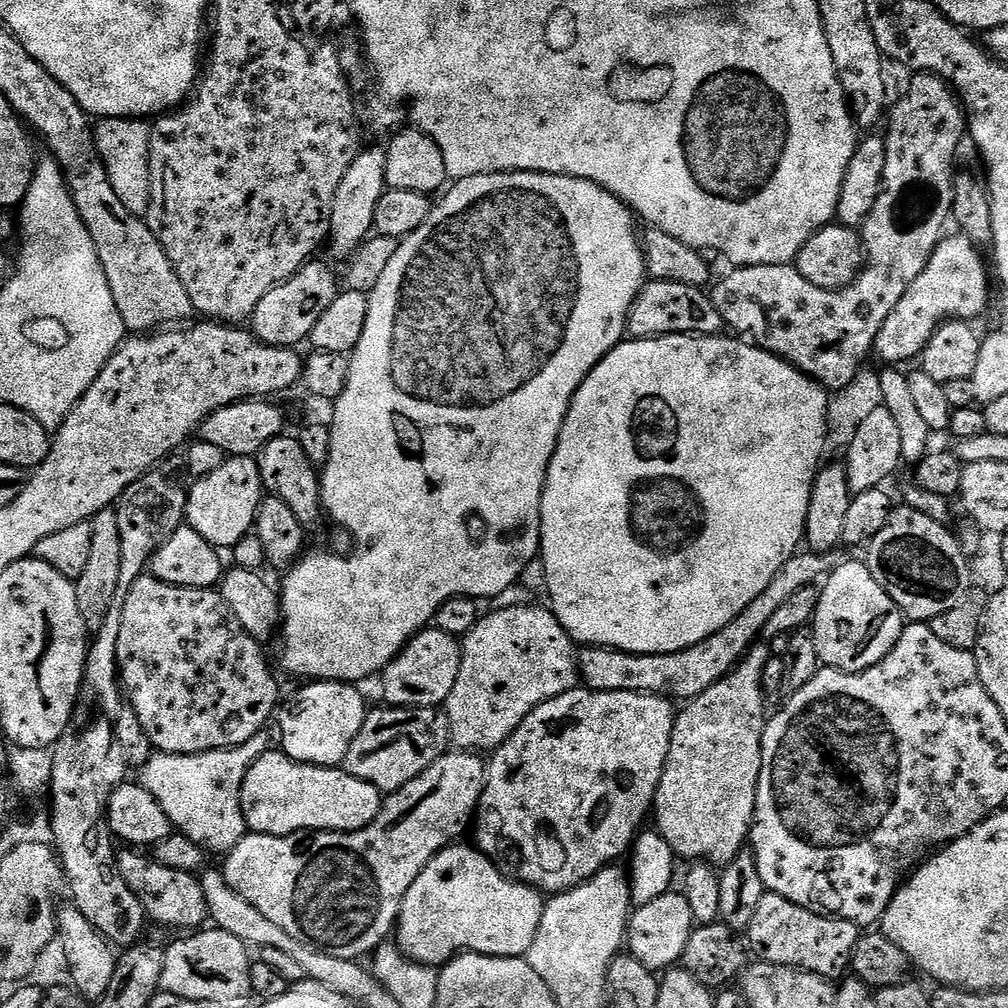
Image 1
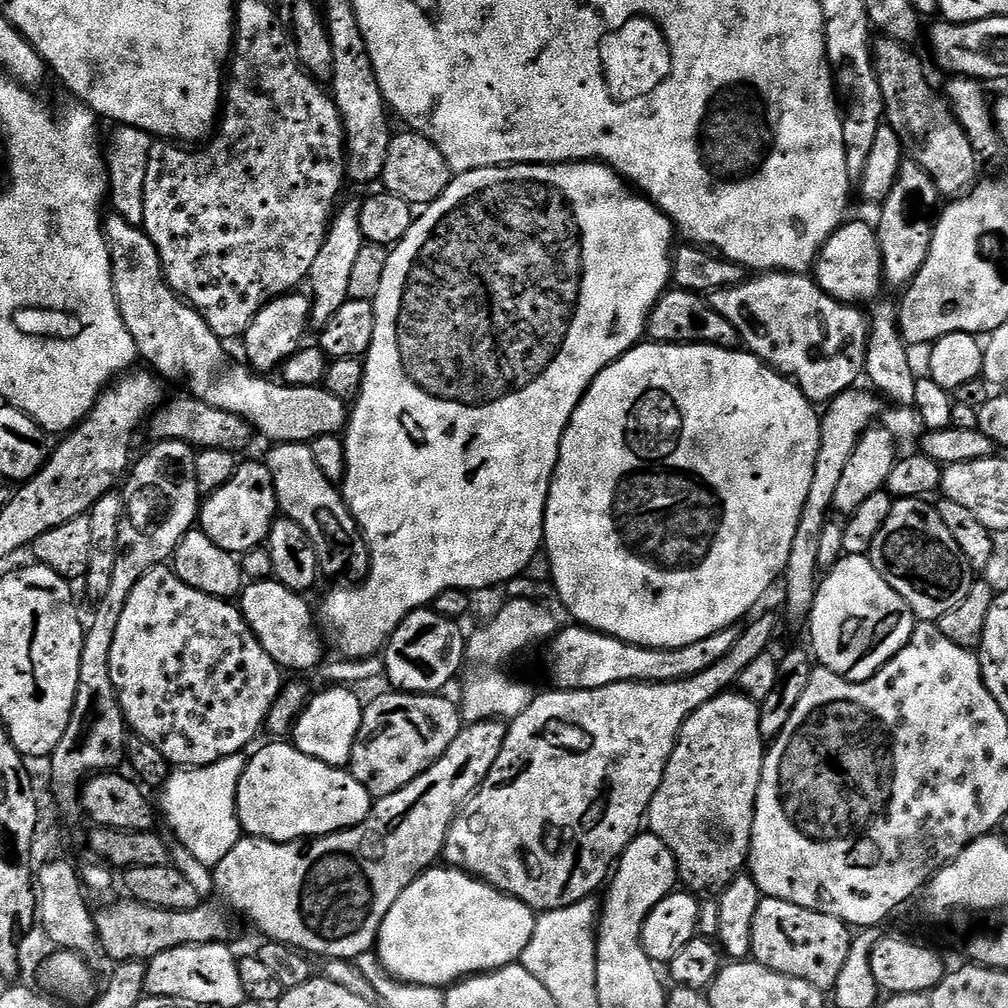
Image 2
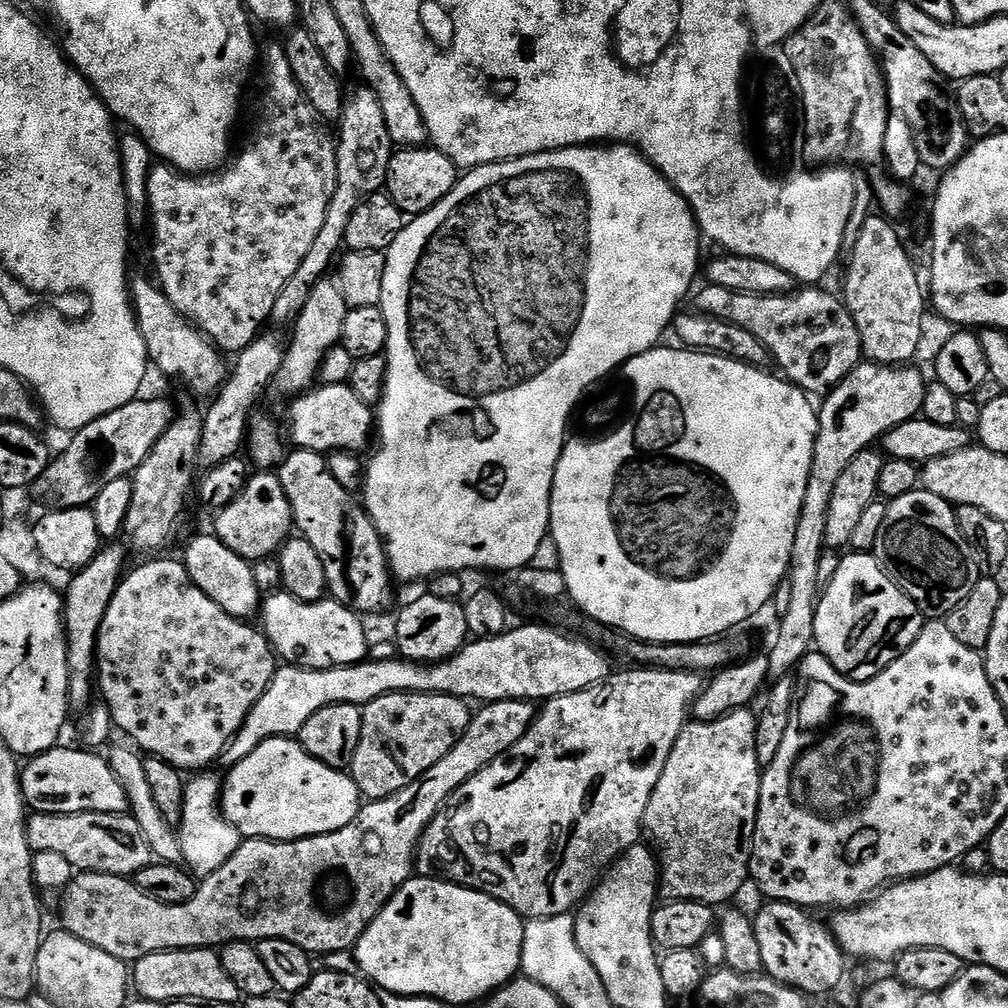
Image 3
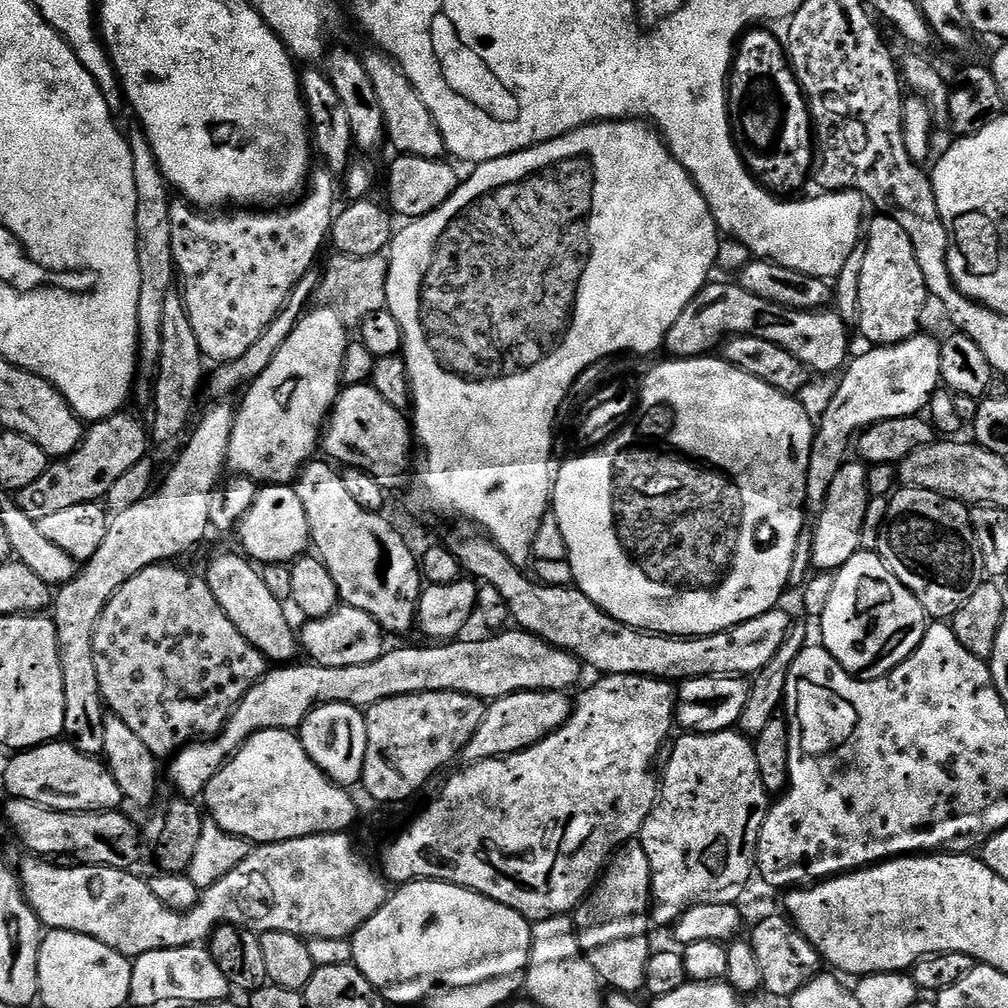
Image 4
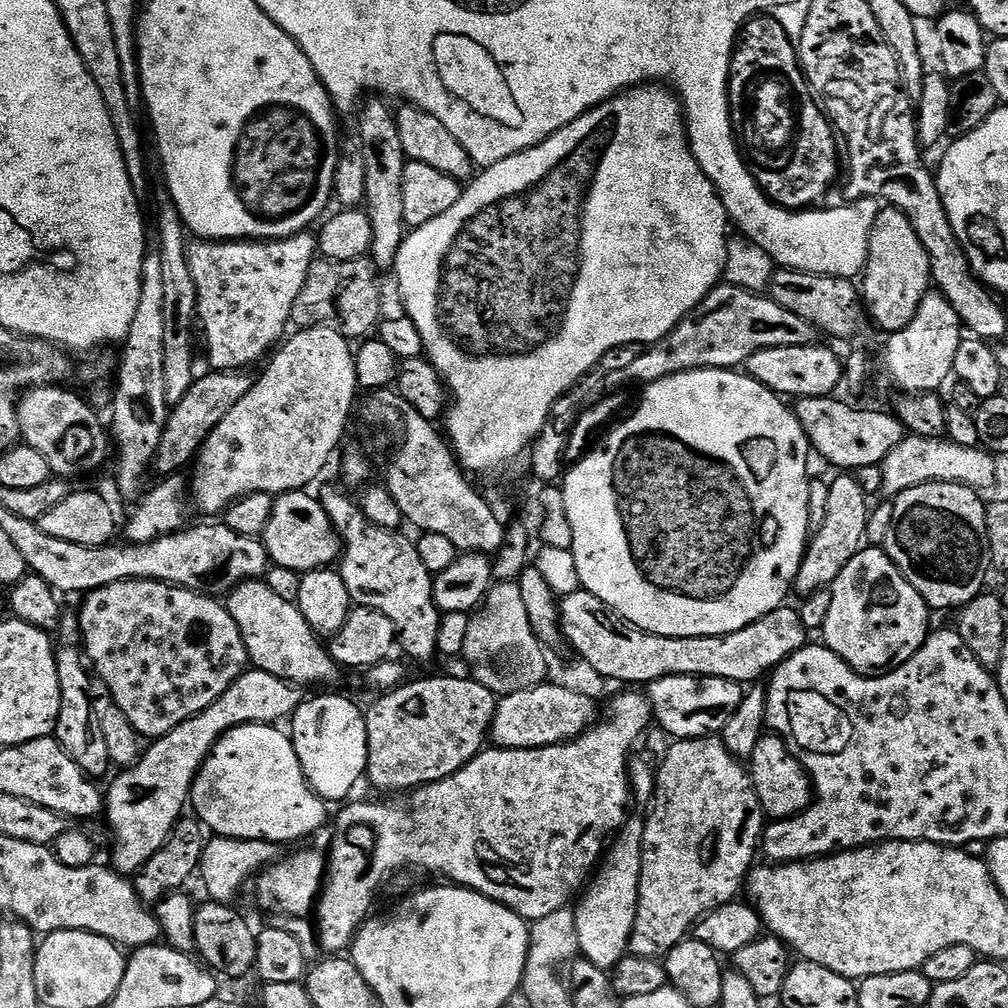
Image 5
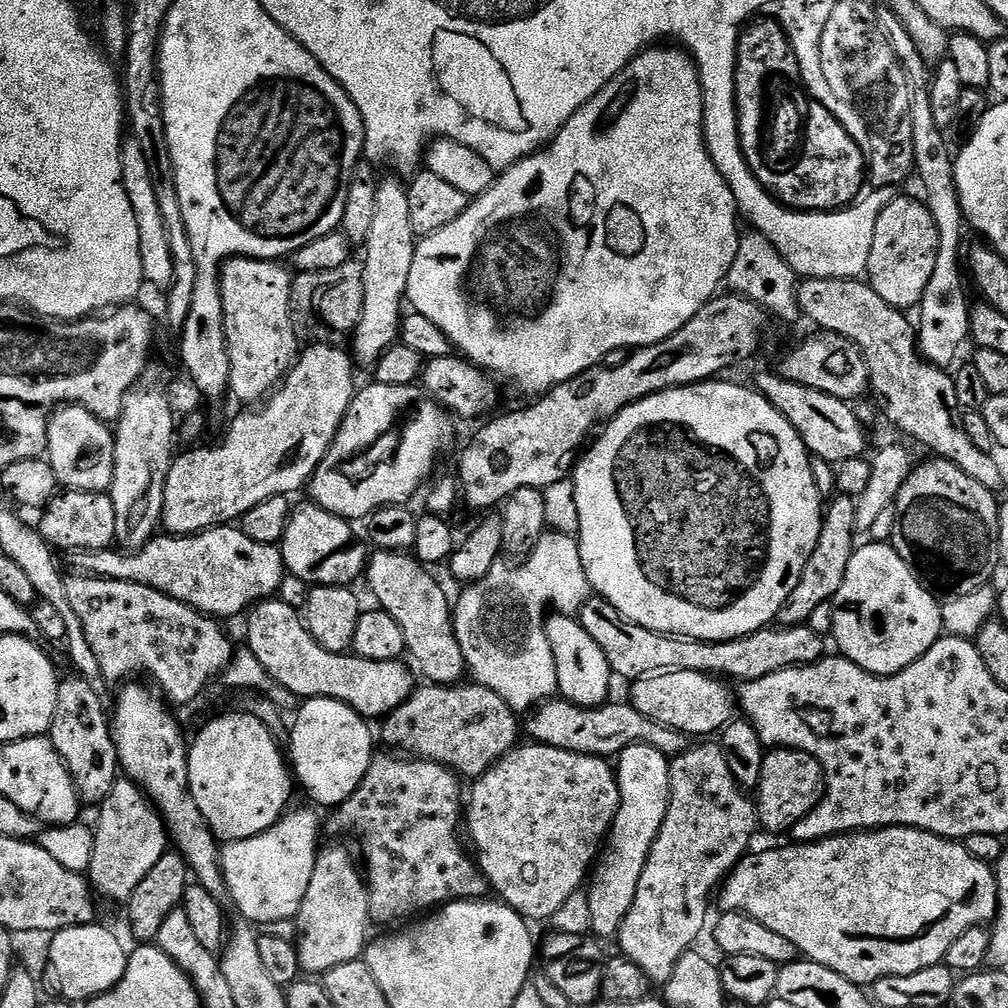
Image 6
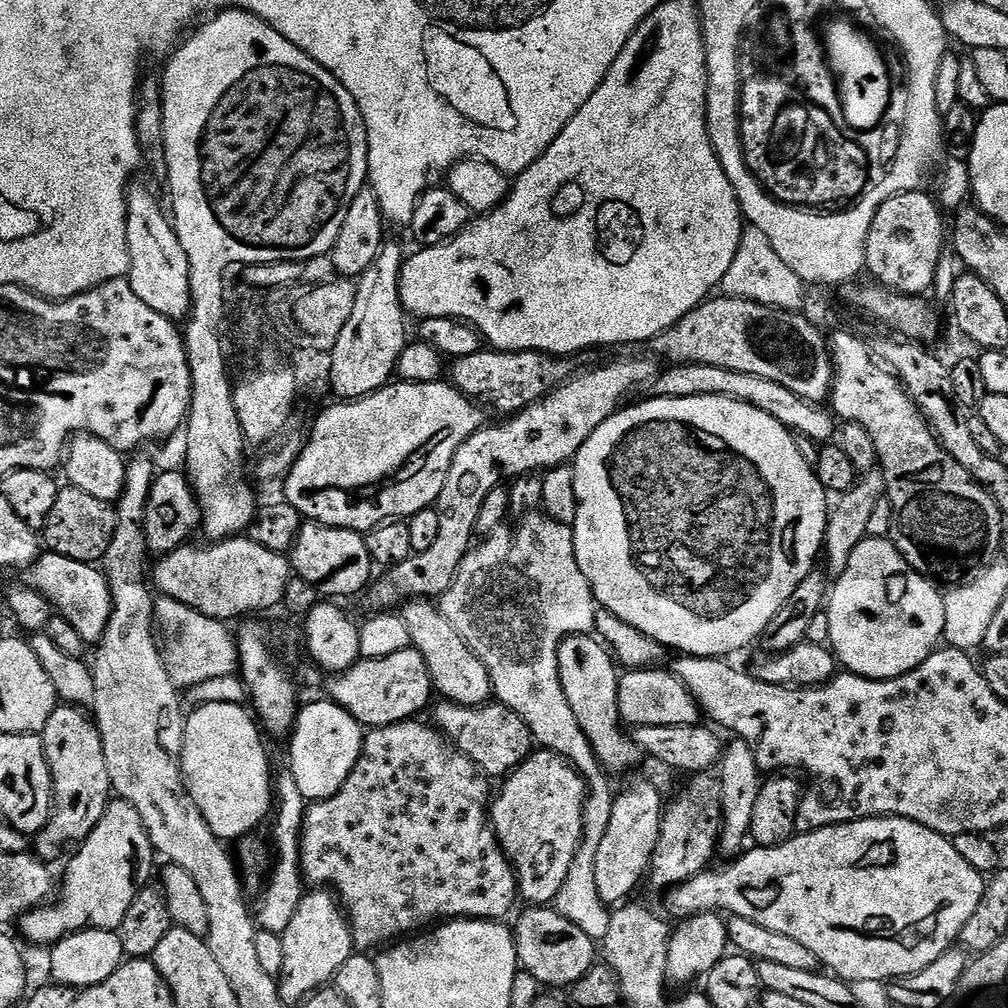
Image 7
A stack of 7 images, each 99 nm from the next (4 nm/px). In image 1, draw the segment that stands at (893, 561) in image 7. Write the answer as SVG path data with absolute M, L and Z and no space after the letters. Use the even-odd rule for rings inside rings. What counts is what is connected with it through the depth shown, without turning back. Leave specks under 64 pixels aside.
M852 560L849 564L848 561L840 563L823 581L820 588L820 601L810 627L812 637L816 639L821 665L838 668L842 672L865 672L870 666L882 662L886 654L890 654L890 650L904 633L906 617L874 578L874 574L870 574L867 563L860 561L859 564L858 561Z

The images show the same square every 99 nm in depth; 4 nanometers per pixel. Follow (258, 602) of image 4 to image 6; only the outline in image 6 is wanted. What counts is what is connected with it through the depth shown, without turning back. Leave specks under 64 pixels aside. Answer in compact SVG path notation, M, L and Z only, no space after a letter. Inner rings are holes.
M278 598L252 605L246 619L246 647L252 651L254 658L258 658L258 662L262 662L262 666L266 666L274 682L286 686L286 690L298 698L337 700L350 706L365 720L375 722L398 710L398 706L405 704L414 690L413 669L403 659L378 662L355 654L322 650L322 646L314 642L303 615Z

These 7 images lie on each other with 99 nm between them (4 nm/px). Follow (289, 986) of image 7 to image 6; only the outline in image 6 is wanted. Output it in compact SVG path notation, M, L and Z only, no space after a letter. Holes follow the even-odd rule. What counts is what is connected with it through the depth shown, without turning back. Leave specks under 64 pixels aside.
M344 844L321 847L310 887L306 890L306 898L302 898L295 921L298 933L295 945L301 973L320 978L343 963L363 957L370 943L370 917L366 876L358 863L357 853L355 856Z

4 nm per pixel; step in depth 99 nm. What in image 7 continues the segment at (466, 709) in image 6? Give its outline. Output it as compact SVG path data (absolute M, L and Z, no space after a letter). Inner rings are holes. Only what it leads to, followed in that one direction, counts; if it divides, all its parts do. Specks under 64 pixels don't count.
M451 702L438 704L431 709L431 712L433 711L431 719L435 727L444 733L446 739L457 750L469 756L480 767L483 775L489 778L495 778L495 776L503 778L532 755L534 741L528 723L518 718L518 714L514 714L514 710L510 710L504 704L489 702L473 708Z

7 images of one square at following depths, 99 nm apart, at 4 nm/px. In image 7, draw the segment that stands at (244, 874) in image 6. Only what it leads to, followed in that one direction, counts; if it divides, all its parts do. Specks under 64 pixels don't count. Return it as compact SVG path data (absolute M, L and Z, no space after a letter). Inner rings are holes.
M284 766L281 772L279 769L275 773L274 784L278 789L278 811L275 813L275 816L277 815L276 844L274 840L276 857L274 867L270 872L270 879L263 889L265 892L260 900L260 909L258 907L255 909L254 919L260 928L282 934L286 926L290 926L290 918L294 918L298 910L298 902L302 902L306 894L306 881L303 872L300 871L300 831L304 828L306 801L302 790L298 790L298 782L294 782L291 767Z

